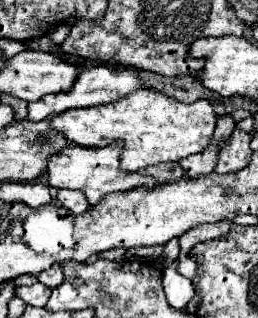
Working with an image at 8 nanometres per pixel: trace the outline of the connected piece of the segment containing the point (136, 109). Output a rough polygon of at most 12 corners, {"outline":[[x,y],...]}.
{"outline":[[144,88],[66,110],[50,126],[72,144],[122,142],[120,170],[202,152],[216,120]]}

